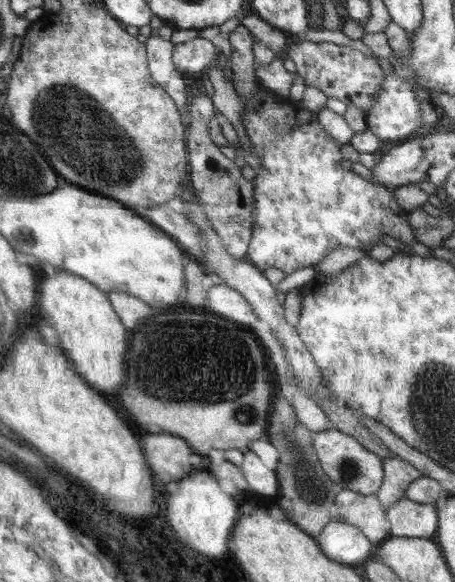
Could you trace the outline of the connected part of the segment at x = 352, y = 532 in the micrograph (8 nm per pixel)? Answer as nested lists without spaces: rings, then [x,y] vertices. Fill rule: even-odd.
[[[337,517],[322,529],[317,542],[328,558],[343,565],[359,565],[375,555],[375,544],[358,527]]]

